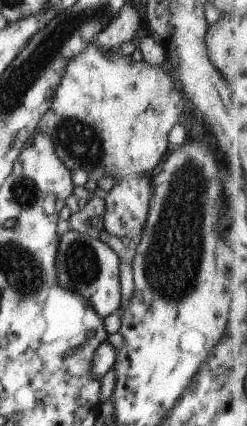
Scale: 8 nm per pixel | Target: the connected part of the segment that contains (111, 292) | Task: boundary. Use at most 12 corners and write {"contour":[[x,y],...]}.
{"contour":[[59,237],[57,283],[103,318],[120,310],[120,257],[102,239]]}

